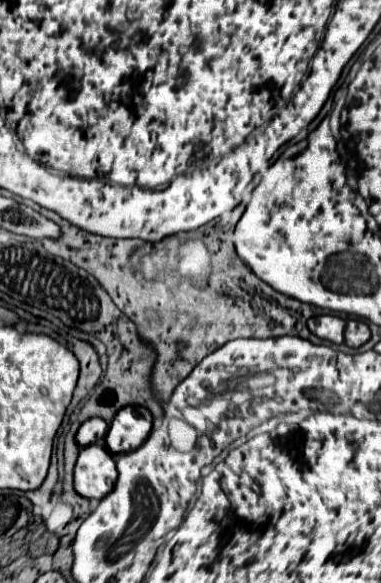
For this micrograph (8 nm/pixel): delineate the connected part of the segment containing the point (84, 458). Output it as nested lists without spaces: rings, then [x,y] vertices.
[[[98,443],[80,449],[74,467],[74,489],[86,499],[102,499],[118,479],[114,455]]]

